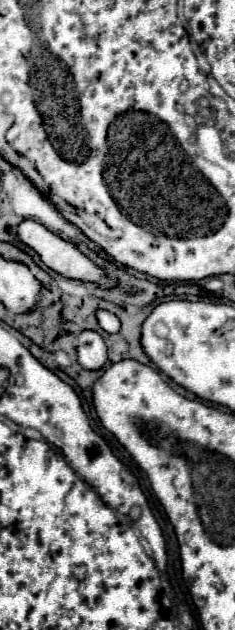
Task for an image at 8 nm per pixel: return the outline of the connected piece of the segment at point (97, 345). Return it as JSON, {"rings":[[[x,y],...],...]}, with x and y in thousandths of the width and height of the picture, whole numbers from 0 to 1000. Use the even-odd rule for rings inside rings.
{"rings":[[[357,524],[332,533],[332,575],[366,587],[426,587],[451,578],[451,546],[417,527]]]}

